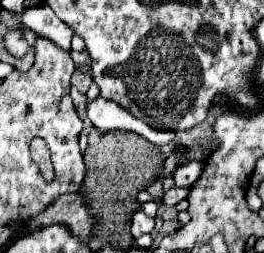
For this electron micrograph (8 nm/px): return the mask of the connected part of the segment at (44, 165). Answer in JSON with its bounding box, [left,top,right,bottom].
[31,141,53,181]

